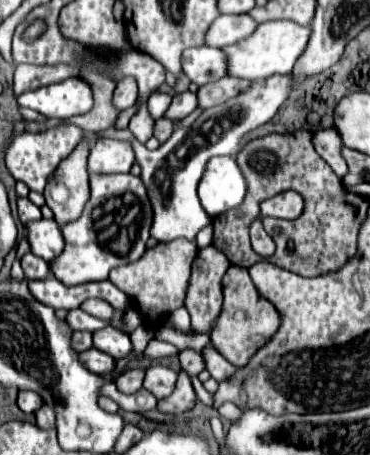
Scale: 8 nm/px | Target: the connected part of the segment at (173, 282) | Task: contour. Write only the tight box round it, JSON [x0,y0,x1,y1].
[109,239,197,327]

